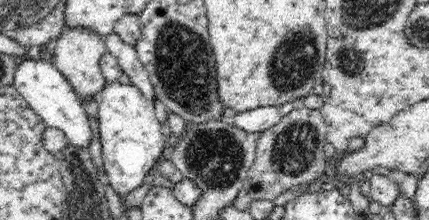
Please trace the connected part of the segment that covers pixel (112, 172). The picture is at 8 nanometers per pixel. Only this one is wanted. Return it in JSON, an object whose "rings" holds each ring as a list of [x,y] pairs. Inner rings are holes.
{"rings":[[[108,82],[99,92],[98,114],[99,134],[105,181],[115,192],[127,195],[139,188],[149,176],[149,170],[167,156],[165,135],[161,133],[161,123],[155,117],[154,103],[149,101],[133,84]]]}

